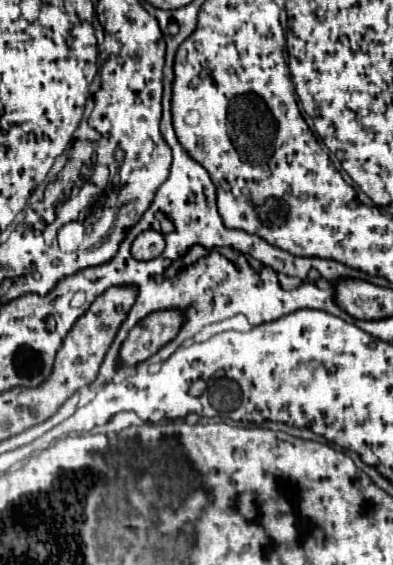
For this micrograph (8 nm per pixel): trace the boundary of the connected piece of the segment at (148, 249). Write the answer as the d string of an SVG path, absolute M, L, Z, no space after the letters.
M145 231L141 233L135 241L133 241L133 247L131 247L131 253L135 259L139 261L149 261L149 259L155 259L163 253L165 249L165 239L163 239L163 233L159 231Z

